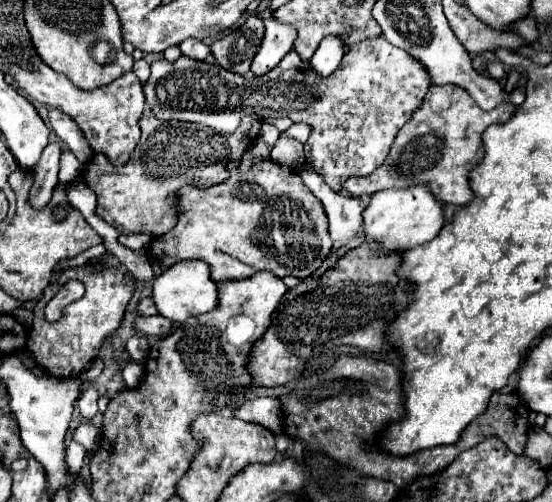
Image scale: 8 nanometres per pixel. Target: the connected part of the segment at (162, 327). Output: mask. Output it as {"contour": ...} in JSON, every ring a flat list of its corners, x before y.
{"contour":[[161,314,141,316,135,320,135,328,145,336,167,336,173,332,173,322,169,322,169,318,161,318]]}

